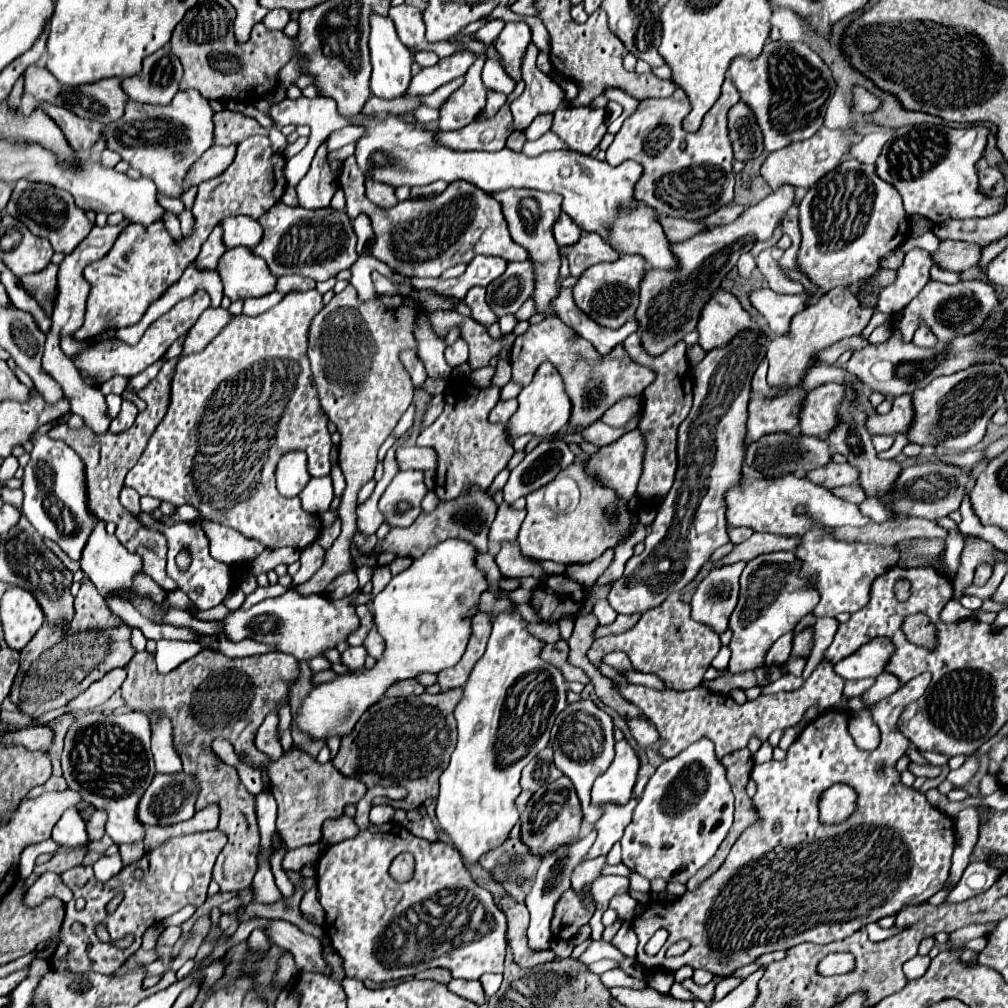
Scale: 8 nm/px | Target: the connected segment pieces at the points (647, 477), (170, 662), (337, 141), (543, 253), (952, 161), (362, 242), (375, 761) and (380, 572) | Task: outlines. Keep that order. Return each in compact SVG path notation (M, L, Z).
M634 332L628 336L628 342L624 342L624 348L634 362L656 370L656 382L644 390L644 418L638 426L640 430L646 432L648 440L644 472L638 482L638 494L642 496L642 500L656 500L660 496L666 496L674 482L676 472L674 432L678 432L678 426L684 422L692 406L692 374L686 360L684 342L680 342L680 346L672 346L672 350L664 352L660 358L648 358L648 354L644 354L644 348L640 346L640 332Z
M158 640L158 650L156 650L156 666L158 666L158 672L168 674L174 668L178 668L184 660L188 660L190 656L196 656L198 652L202 652L206 648L217 651L206 644L200 644L200 642Z
M346 126L334 134L330 134L326 138L326 146L328 146L328 152L332 150L338 150L350 142L356 142L356 138L360 138L360 134L364 134L364 128L362 126Z
M500 190L500 192L490 192L492 198L496 198L502 206L502 214L508 222L510 236L516 244L526 248L528 260L532 262L534 268L534 304L536 312L544 316L554 316L552 310L552 300L560 292L560 252L556 246L556 240L552 238L552 222L560 216L560 204L562 198L558 194L546 194L546 192L536 192L536 190Z
M902 126L894 130L878 156L878 176L898 190L908 216L920 214L934 224L938 224L938 218L964 220L992 216L1002 210L1004 198L984 198L984 194L978 192L978 174L974 166L986 148L986 136L988 130L982 126Z
M360 214L354 222L354 232L356 232L356 250L362 254L368 242L372 240L372 225L370 219L365 214Z
M462 688L448 690L442 694L422 694L422 696L408 696L408 698L384 698L372 708L366 710L366 714L356 724L356 730L344 738L340 744L340 752L334 758L334 768L342 772L344 776L354 776L360 782L366 784L366 788L372 788L376 784L382 786L404 786L408 788L408 798L402 802L394 802L388 798L374 798L372 806L378 804L390 804L394 810L410 812L418 808L426 798L436 798L438 794L438 778L444 772L448 758L456 746L456 720L454 720L454 708L460 700Z
M380 566L380 568L376 568L376 570L374 570L374 574L372 574L372 596L370 596L368 606L372 606L374 596L386 588L386 584L390 582L390 578L392 578L392 574L390 574L388 566Z

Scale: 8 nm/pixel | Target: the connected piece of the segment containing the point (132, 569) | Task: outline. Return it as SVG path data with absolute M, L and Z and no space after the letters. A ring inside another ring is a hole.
M96 520L96 522L100 522L100 526L96 526L96 530L92 532L92 538L88 540L88 546L84 548L84 554L82 554L82 560L80 560L80 566L82 566L84 574L94 582L96 590L102 596L120 596L120 598L126 598L126 600L132 600L134 596L140 596L138 590L134 588L132 580L134 580L136 574L142 572L142 558L138 554L128 552L118 542L116 536L106 534L102 520Z

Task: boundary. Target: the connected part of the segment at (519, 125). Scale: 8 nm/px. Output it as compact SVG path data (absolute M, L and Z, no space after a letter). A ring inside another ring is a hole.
M531 42L521 66L522 80L526 88L522 96L518 96L518 100L510 104L514 128L520 132L524 132L536 116L552 114L564 98L564 90L552 78L548 78L548 75L536 68L537 56L538 48Z

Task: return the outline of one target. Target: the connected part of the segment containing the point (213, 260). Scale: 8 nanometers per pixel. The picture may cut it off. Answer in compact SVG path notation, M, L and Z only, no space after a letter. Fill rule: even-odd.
M216 226L208 236L208 240L202 244L202 250L196 256L194 264L198 270L216 270L222 254L224 254L224 244L220 244L220 226Z

